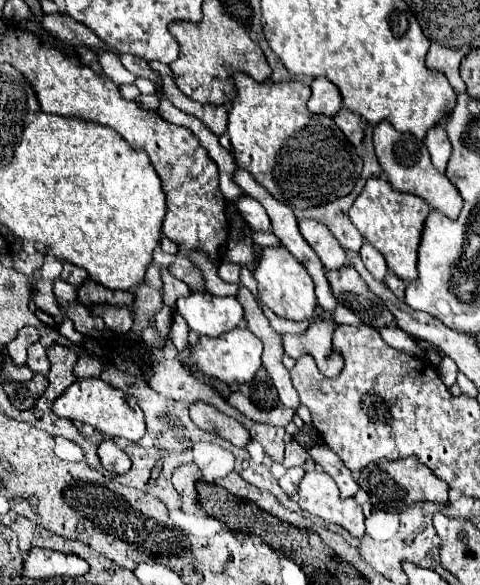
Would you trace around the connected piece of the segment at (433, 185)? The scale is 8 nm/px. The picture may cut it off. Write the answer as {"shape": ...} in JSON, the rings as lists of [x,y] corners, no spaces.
{"shape":[[[379,122],[373,130],[373,144],[375,144],[375,154],[379,158],[379,164],[395,190],[421,196],[433,210],[439,210],[449,218],[459,216],[463,208],[463,198],[455,190],[455,186],[451,186],[451,180],[443,172],[433,168],[429,150],[423,140],[415,138],[413,134],[397,132],[389,122]]]}

